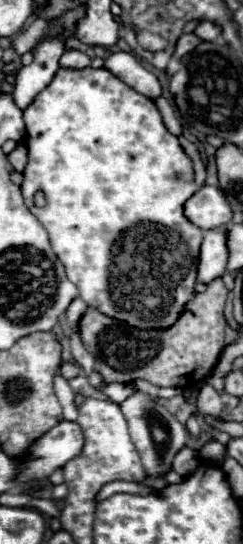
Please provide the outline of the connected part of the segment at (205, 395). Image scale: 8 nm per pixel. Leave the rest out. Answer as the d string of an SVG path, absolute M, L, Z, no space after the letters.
M204 383L200 393L198 393L198 401L196 401L196 407L202 415L214 415L218 417L224 409L224 401L220 397L220 393L210 385L210 383Z

